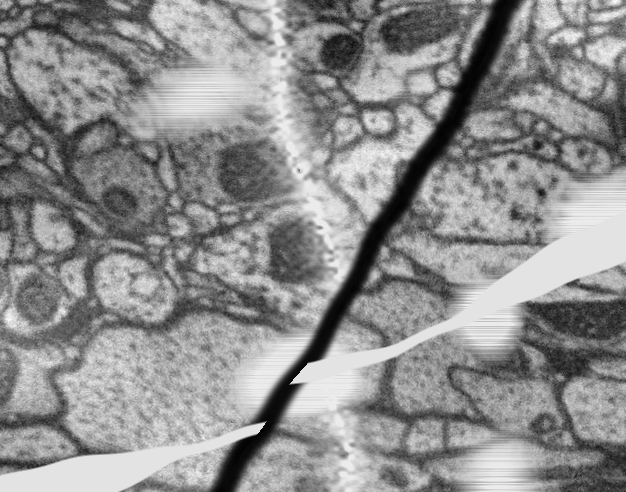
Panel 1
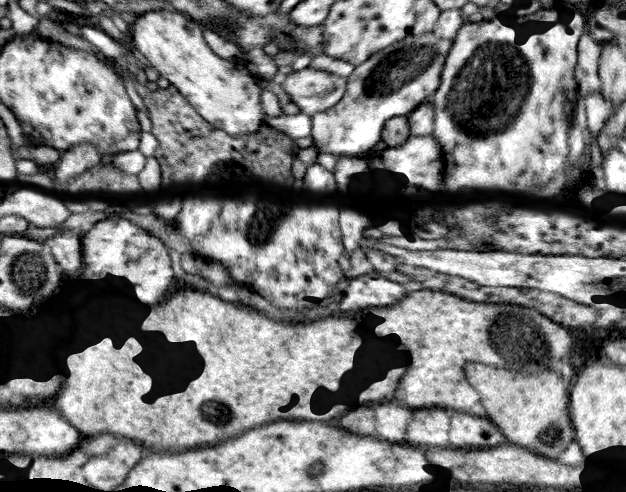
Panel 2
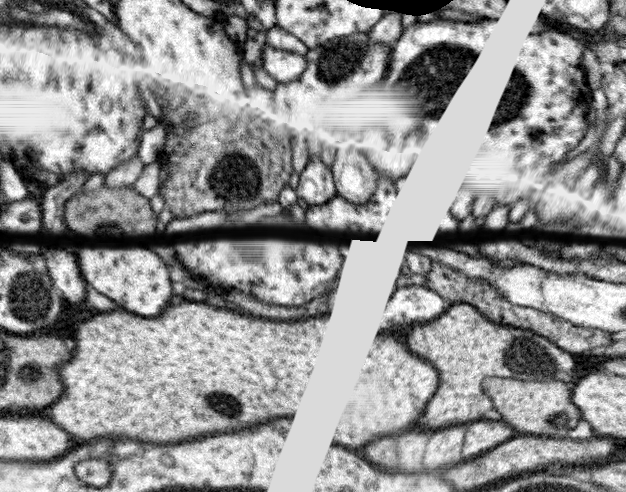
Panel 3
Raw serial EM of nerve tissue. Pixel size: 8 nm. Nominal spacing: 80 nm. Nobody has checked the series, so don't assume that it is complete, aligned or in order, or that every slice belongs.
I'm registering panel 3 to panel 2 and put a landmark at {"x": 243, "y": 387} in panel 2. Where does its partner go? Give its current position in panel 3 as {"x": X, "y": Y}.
{"x": 247, "y": 377}

